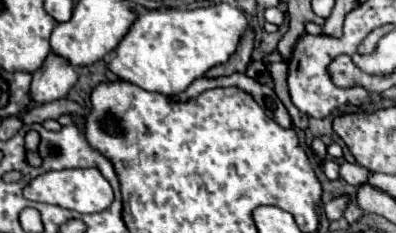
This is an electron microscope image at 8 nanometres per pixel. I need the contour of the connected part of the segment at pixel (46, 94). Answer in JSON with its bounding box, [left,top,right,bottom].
[30,54,78,104]

